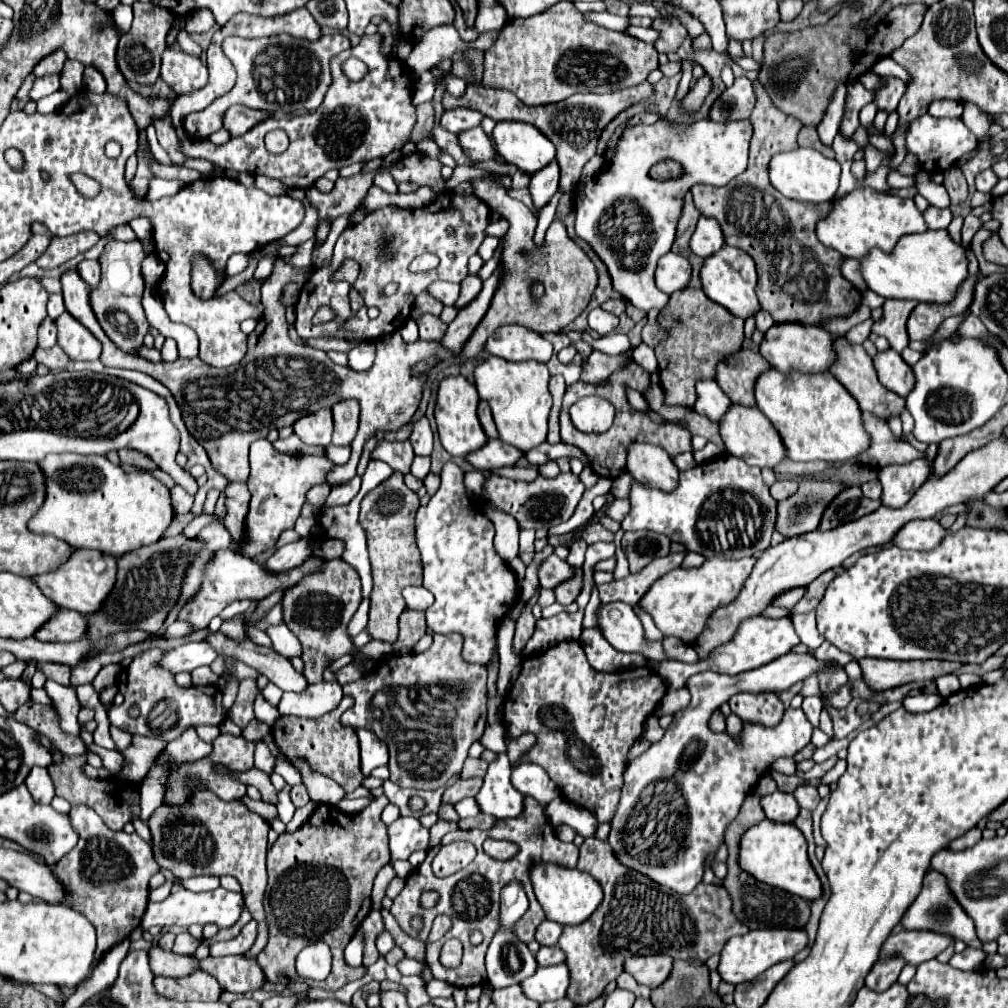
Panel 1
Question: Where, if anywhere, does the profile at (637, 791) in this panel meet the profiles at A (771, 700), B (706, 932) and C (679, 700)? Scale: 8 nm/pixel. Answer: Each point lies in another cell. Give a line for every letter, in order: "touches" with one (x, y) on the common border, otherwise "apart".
A: touches (752, 693)
B: touches (646, 875)
C: touches (687, 704)

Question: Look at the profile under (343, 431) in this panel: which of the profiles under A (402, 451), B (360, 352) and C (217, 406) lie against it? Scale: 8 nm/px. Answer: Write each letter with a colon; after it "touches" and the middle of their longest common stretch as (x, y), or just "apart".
A: apart
B: apart
C: touches (346, 398)

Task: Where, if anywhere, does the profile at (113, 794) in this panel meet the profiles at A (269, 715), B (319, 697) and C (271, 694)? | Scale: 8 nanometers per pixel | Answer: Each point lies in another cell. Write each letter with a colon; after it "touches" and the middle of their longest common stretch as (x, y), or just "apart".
A: apart
B: apart
C: apart

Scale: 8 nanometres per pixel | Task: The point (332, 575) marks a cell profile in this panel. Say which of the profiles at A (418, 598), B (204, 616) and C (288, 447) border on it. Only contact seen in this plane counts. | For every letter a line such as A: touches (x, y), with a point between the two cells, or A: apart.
A: apart
B: touches (305, 576)
C: apart

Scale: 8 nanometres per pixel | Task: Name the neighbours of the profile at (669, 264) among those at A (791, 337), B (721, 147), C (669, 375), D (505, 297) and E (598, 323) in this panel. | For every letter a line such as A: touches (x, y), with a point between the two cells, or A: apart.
A: apart
B: touches (654, 275)
C: touches (678, 290)
D: apart
E: apart

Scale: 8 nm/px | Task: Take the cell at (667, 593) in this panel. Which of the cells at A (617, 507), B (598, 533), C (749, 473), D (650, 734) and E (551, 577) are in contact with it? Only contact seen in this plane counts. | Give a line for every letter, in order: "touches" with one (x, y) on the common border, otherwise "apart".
A: apart
B: apart
C: touches (731, 558)
D: apart
E: apart

